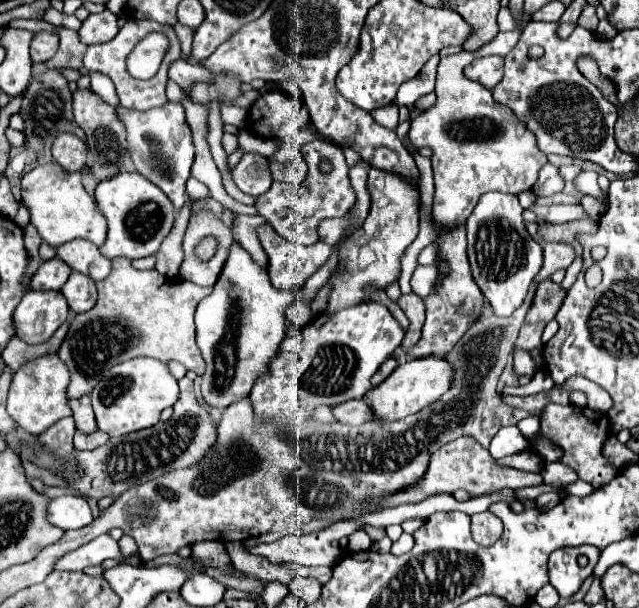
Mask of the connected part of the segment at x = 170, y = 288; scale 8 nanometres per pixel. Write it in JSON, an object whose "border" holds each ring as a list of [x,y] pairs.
{"border":[[[113,259],[113,269],[109,277],[97,281],[97,291],[99,299],[95,307],[73,317],[59,349],[59,357],[71,371],[69,399],[91,393],[113,365],[135,357],[153,357],[163,363],[179,361],[197,375],[205,371],[201,351],[195,343],[193,315],[199,301],[207,297],[213,287],[201,287],[185,279],[169,279],[155,269],[137,271],[129,259]]]}

